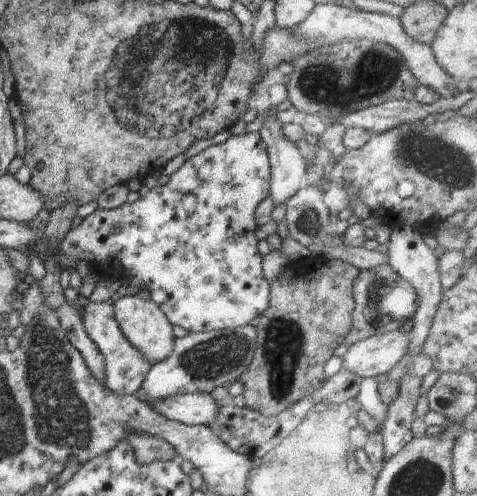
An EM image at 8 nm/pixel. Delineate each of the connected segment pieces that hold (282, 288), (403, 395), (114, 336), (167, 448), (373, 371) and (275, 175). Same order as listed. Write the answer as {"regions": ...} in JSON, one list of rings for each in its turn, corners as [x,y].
{"regions":[[[[316,255],[290,263],[269,283],[269,306],[255,322],[254,357],[240,376],[247,408],[275,416],[324,384],[326,362],[352,329],[353,285],[359,275],[348,262]]],[[[404,374],[400,378],[398,398],[388,406],[388,416],[381,428],[384,464],[413,440],[411,424],[415,420],[417,399],[420,397],[422,382],[423,380],[414,374]]],[[[112,301],[104,302],[84,302],[80,306],[84,327],[88,337],[102,356],[104,356],[106,376],[106,386],[116,395],[132,396],[142,386],[146,374],[152,368],[152,364],[144,359],[144,356],[128,343],[128,340],[121,334],[120,328],[115,320]]],[[[128,432],[126,441],[132,446],[138,464],[150,464],[156,460],[173,460],[177,454],[172,444],[168,444],[166,440],[156,438],[156,436]]],[[[400,330],[366,338],[348,347],[348,352],[341,357],[344,361],[343,367],[348,368],[356,376],[362,376],[362,379],[386,374],[404,358],[406,350],[408,350],[408,344],[410,344],[410,334],[408,332],[402,333]]],[[[274,118],[264,120],[257,134],[262,138],[271,169],[270,197],[275,206],[288,202],[304,186],[307,160],[304,153],[282,134],[283,122]]]]}

